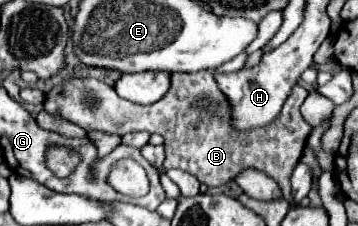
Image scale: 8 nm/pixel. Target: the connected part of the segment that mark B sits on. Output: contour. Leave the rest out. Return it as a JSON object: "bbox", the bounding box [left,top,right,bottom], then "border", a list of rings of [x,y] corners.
{"bbox":[44,71,312,203],"border":[[[212,71],[172,75],[168,93],[152,105],[136,105],[120,99],[104,81],[70,77],[52,87],[52,91],[46,95],[44,109],[80,125],[84,131],[100,129],[116,135],[126,135],[130,131],[160,133],[166,147],[164,169],[182,169],[190,175],[196,175],[200,183],[206,183],[208,187],[220,187],[232,181],[240,169],[256,167],[270,175],[280,185],[282,195],[292,203],[290,175],[300,161],[306,139],[312,131],[312,127],[300,115],[300,105],[304,103],[306,95],[308,91],[296,83],[278,119],[266,127],[250,131],[238,131],[232,127],[230,103],[226,97],[222,97],[222,91],[218,91]]]}

